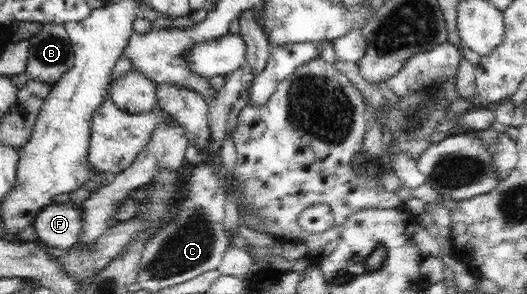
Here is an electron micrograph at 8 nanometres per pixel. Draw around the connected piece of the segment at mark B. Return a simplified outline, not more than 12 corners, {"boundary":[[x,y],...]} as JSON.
{"boundary":[[44,22],[24,72],[54,85],[73,66],[63,24]]}

